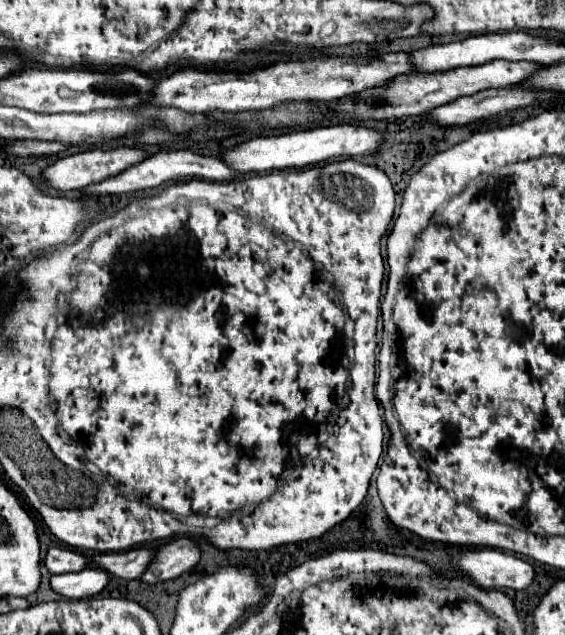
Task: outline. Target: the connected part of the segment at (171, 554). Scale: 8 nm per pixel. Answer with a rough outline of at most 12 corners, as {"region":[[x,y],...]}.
{"region":[[178,537],[158,547],[140,581],[180,577],[200,561],[198,547]]}

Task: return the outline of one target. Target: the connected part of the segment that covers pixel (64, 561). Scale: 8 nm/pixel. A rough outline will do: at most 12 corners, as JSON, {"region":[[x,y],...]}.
{"region":[[48,549],[50,573],[72,573],[86,567],[86,557],[72,549]]}

